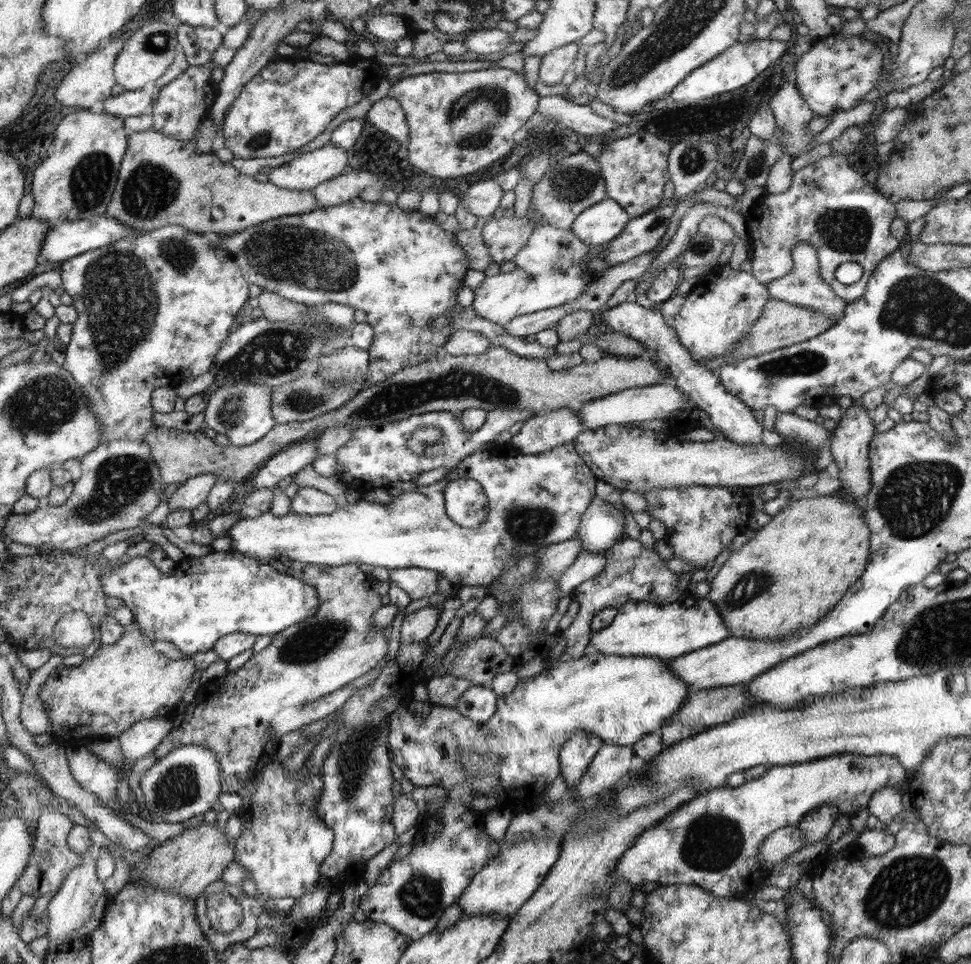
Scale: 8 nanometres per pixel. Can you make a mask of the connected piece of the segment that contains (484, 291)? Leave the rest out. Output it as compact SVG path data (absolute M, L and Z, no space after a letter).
M591 252L575 262L557 265L539 276L517 267L509 273L486 276L484 283L474 290L475 295L471 307L476 316L504 327L513 318L566 305L567 302L580 298L587 286L595 280L596 274L590 275L586 269L586 263L592 255Z

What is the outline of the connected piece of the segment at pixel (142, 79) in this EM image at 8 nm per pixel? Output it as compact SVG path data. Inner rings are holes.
M152 21L134 31L124 43L114 61L114 80L125 91L140 91L146 84L157 81L173 63L175 50L179 47L178 31L166 22Z

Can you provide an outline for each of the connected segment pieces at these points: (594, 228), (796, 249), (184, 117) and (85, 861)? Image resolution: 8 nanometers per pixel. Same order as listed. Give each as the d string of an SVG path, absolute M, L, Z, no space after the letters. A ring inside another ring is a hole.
M608 197L580 213L571 230L592 251L598 244L614 241L626 228L631 217L619 203Z
M798 242L791 250L793 271L782 278L772 280L767 285L772 299L789 302L796 306L803 306L827 316L833 324L838 324L844 316L847 302L840 298L829 284L826 284L819 275L819 260L816 249L809 242Z
M189 66L178 78L168 82L160 90L158 98L150 103L150 114L152 115L154 131L159 131L175 139L190 141L194 137L198 125L208 117L211 106L215 104L219 95L218 85L212 80L212 67Z
M88 845L88 851L86 853L78 854L81 863L68 873L63 885L47 905L47 918L50 918L50 928L47 930L46 935L51 944L58 944L58 948L59 945L67 942L69 936L73 936L73 932L86 926L86 922L92 916L94 905L103 896L106 896L104 894L103 881L96 874L97 859L94 856L94 850L89 848L90 845Z

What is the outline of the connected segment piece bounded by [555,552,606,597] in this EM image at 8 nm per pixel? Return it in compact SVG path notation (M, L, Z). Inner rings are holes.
M582 552L572 566L566 568L560 578L555 580L560 596L571 596L579 584L595 578L604 571L604 567L606 567L604 553Z

